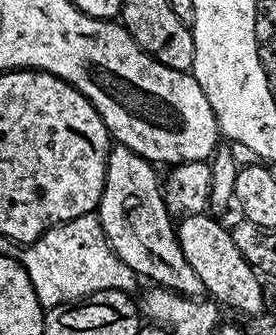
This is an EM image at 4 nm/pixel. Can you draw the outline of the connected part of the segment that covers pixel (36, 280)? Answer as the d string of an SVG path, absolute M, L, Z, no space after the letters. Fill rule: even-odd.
M96 214L60 223L42 233L22 251L25 252L19 255L19 262L29 274L35 297L45 309L58 307L60 303L72 303L107 289L129 293L139 283L139 277L130 267L123 265L111 249Z

